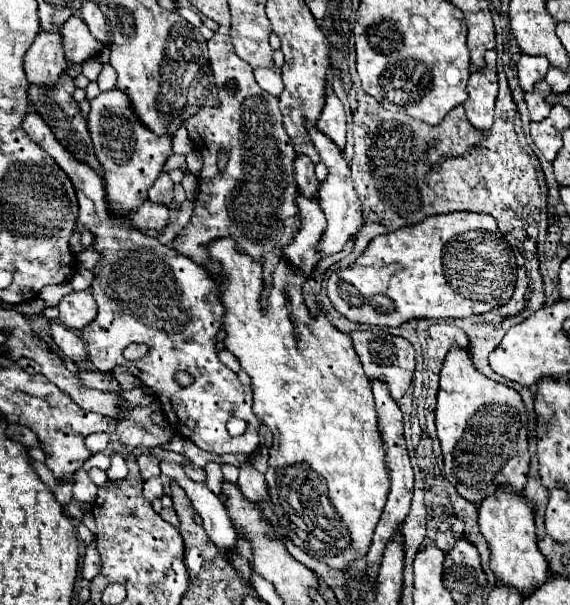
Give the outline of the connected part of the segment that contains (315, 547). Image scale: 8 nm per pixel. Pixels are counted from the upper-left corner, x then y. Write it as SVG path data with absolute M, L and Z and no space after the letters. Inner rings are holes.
M220 239L214 241L212 245L208 245L210 249L210 257L222 263L224 275L218 277L220 281L220 297L222 303L226 307L224 313L224 329L228 333L226 337L226 349L240 361L240 367L252 377L252 391L254 391L254 413L264 421L264 425L274 433L274 445L270 449L270 459L268 459L268 471L266 471L266 481L270 487L270 501L274 507L274 513L278 517L278 531L288 537L296 547L300 547L304 553L308 553L310 557L314 557L316 561L326 563L332 569L338 571L346 571L350 567L352 561L364 557L370 549L372 543L372 535L376 529L376 523L380 521L382 509L386 505L386 497L390 491L390 477L388 477L388 467L386 467L386 447L378 429L378 415L376 415L376 407L374 407L374 395L372 395L372 387L368 377L364 375L364 369L360 365L360 357L356 357L356 351L352 349L352 339L350 335L338 331L328 319L326 315L318 315L316 319L310 317L308 307L304 303L302 297L302 285L304 285L304 275L302 273L292 273L292 269L288 269L286 261L282 261L276 269L274 269L274 287L270 289L270 297L268 297L268 305L262 309L260 305L260 295L262 295L262 269L260 265L256 265L248 255L238 253L234 249L234 241L228 239ZM294 329L298 329L300 339L294 337Z

